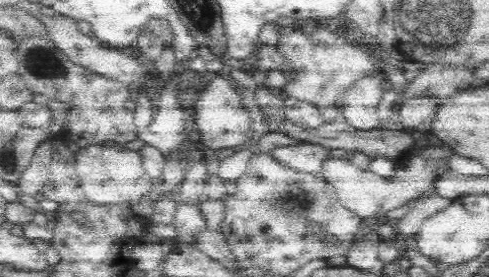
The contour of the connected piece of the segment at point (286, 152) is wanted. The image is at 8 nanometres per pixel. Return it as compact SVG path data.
M295 143L272 150L273 155L287 167L299 172L321 174L331 160L331 149L318 144Z

